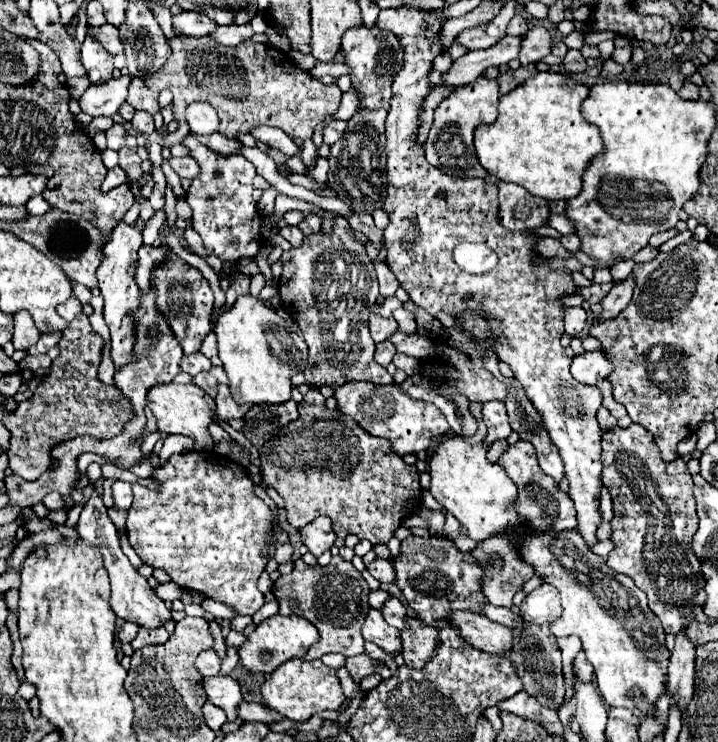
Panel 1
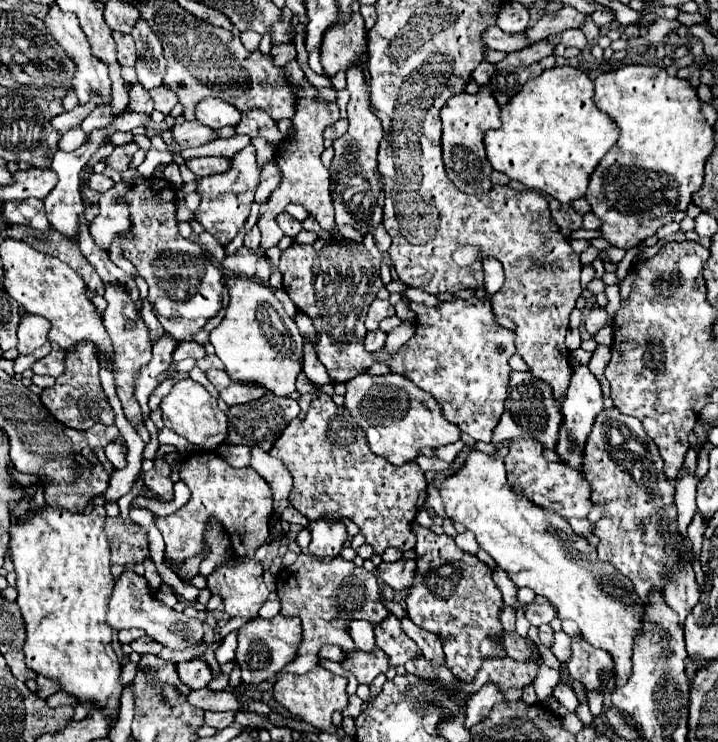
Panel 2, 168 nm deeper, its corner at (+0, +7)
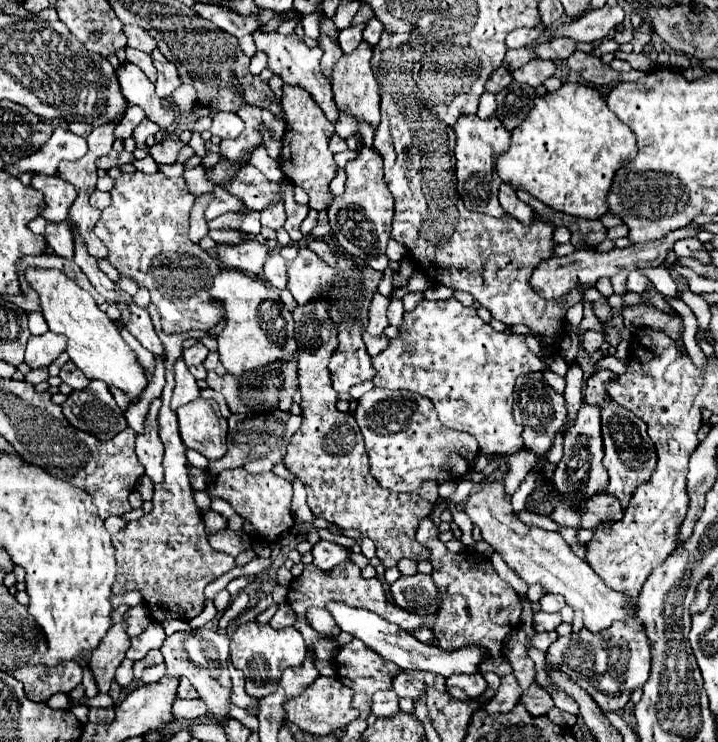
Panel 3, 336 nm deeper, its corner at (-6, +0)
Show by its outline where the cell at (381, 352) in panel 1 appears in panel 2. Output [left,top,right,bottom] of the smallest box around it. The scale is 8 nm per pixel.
[365,329,385,351]

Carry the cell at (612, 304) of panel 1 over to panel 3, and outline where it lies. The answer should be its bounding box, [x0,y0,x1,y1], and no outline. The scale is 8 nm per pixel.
[583,330,605,354]

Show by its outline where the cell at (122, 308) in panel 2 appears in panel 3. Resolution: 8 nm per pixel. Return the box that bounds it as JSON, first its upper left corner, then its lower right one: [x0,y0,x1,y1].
[135,398,163,484]

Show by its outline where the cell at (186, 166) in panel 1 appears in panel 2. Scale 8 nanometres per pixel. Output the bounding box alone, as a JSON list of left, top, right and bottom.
[187,157,231,179]

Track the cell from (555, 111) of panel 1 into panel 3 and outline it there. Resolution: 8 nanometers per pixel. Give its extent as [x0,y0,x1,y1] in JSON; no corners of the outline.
[497,82,635,218]

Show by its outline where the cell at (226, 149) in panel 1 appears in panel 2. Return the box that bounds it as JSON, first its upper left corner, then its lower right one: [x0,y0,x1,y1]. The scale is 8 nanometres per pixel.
[171,121,217,149]

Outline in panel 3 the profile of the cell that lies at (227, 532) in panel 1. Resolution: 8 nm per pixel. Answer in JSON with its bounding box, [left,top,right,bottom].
[205,468,293,542]

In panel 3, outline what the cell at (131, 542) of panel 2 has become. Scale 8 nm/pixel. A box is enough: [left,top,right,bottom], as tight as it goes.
[111,304,235,620]

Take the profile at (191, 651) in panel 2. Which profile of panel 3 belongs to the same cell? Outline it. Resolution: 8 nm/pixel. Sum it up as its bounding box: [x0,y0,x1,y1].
[77,692,115,708]

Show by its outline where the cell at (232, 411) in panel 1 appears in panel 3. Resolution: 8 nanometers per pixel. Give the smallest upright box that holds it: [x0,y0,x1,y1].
[207,362,297,412]

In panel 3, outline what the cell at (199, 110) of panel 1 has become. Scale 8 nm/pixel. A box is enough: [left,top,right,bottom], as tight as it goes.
[211,112,245,140]

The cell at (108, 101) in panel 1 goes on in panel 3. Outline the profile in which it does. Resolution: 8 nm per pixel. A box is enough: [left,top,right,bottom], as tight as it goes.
[5,128,87,176]

